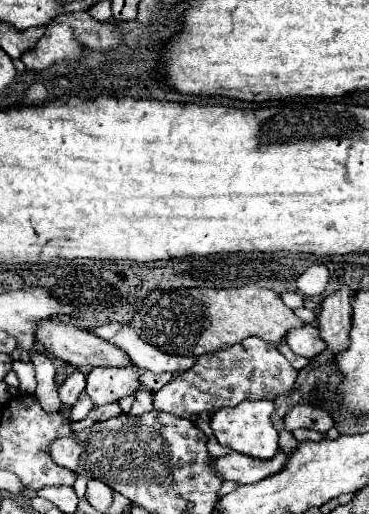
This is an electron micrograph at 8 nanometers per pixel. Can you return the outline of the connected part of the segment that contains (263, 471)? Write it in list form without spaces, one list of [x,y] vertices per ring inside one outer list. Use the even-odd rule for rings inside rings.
[[[277,451],[277,455],[273,459],[253,459],[241,453],[227,453],[223,457],[209,457],[209,461],[213,463],[213,469],[217,471],[217,475],[221,475],[223,481],[233,481],[237,485],[245,485],[245,483],[257,483],[269,475],[275,475],[283,469],[285,461],[287,461],[289,453]]]

